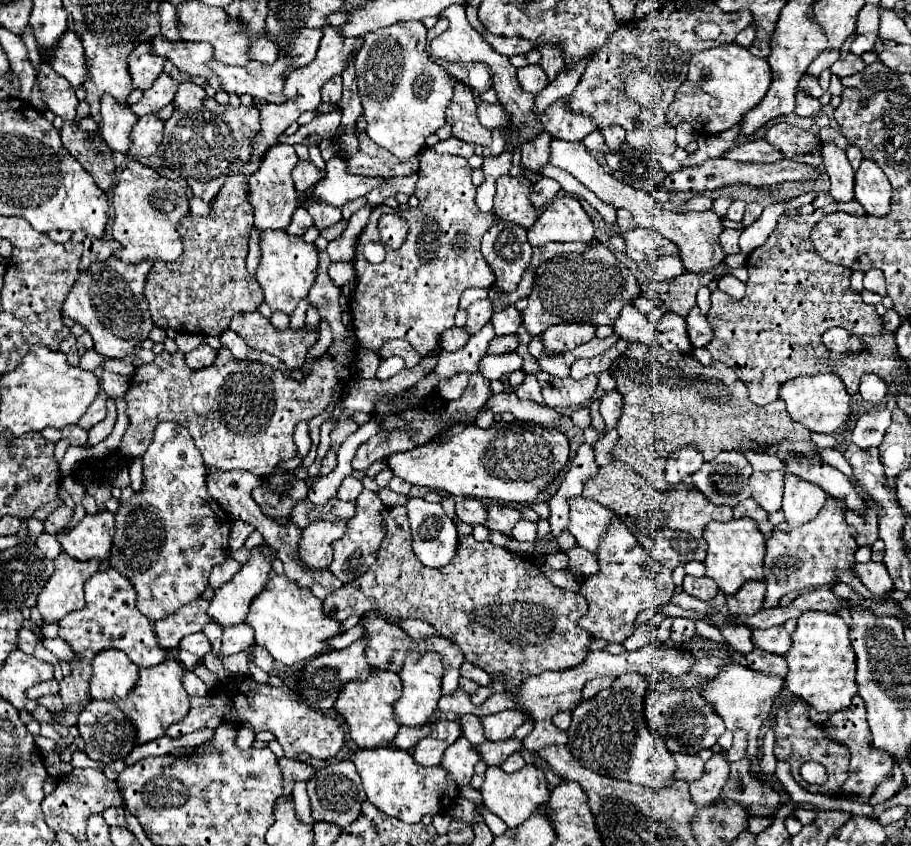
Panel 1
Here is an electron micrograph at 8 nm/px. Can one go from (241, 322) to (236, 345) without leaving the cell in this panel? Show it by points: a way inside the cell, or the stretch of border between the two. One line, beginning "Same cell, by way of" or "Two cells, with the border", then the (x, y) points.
Two cells, with the border (229, 328), (236, 335), (244, 338), (250, 347), (269, 353), (274, 357), (279, 357), (292, 370)

